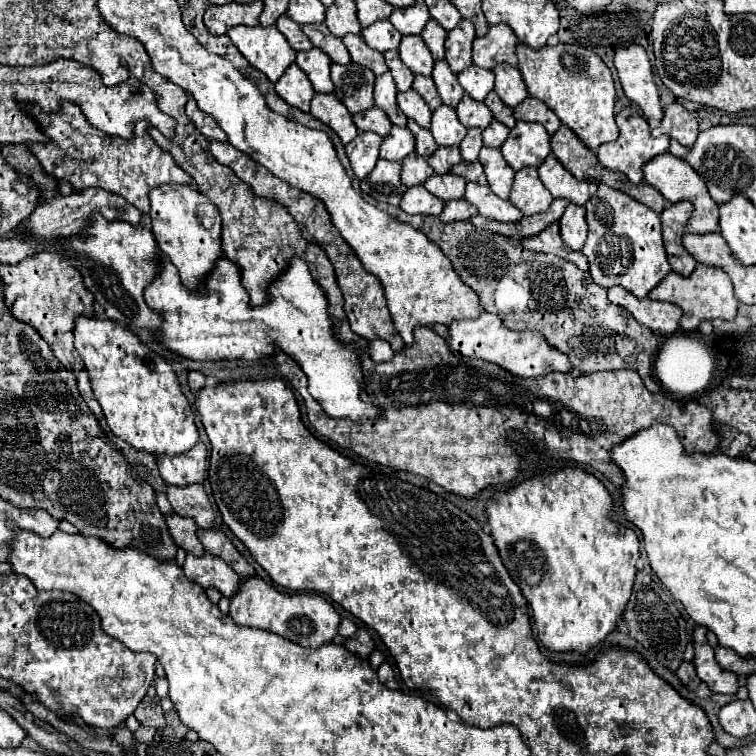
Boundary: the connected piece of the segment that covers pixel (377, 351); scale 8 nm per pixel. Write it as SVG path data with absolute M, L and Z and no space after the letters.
M377 338L377 340L369 342L369 354L371 354L373 360L379 360L379 356L393 356L395 352L391 350L391 346L389 346L387 340Z

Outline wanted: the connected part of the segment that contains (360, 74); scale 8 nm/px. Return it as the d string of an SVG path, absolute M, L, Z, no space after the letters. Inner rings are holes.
M355 62L351 64L331 64L331 80L335 84L335 96L351 110L351 114L365 112L373 106L373 72L365 66L359 66Z

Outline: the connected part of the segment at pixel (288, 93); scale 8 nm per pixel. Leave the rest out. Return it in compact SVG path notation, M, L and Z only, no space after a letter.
M291 64L285 70L285 74L277 80L275 90L289 106L309 112L309 102L311 102L315 90L313 90L309 78L305 76L305 72L301 72L297 64Z

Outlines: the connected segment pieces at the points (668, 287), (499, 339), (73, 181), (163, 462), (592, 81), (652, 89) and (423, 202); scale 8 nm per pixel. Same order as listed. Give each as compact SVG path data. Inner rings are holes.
M697 264L691 276L681 276L677 272L667 274L649 292L649 298L677 304L683 310L683 316L681 316L679 324L687 332L697 330L699 322L703 322L703 320L715 320L715 318L733 320L735 312L737 312L737 298L733 294L733 284L729 282L729 276L723 270L719 270L715 266L707 266L707 264Z
M481 312L477 318L453 320L447 328L449 328L447 344L449 344L449 350L453 356L493 362L519 378L537 378L537 376L545 376L551 372L569 372L571 370L569 358L565 358L565 354L561 354L559 350L553 350L545 342L545 338L541 338L541 334L533 334L533 332L517 334L513 330L507 330L497 314Z
M65 102L65 112L61 114L43 114L41 110L27 108L37 122L41 122L41 128L45 128L45 134L53 138L51 144L29 144L33 148L33 154L39 158L47 174L53 174L57 178L67 180L73 190L85 190L85 188L103 188L111 194L123 196L127 202L131 202L137 210L143 214L149 214L149 192L161 184L191 184L193 180L189 174L185 174L171 154L163 152L155 140L149 136L149 132L143 132L143 136L135 136L131 140L113 138L105 132L97 130L89 124L85 114L77 104Z
M197 442L191 450L177 456L159 454L157 466L165 484L187 486L187 484L203 482L207 468L207 448L203 442Z
M525 44L517 46L517 68L525 80L529 94L545 102L563 124L567 124L593 152L605 144L617 140L617 124L613 116L615 86L611 70L591 50L577 44L557 44L533 50Z
M639 44L619 48L615 52L615 68L625 96L635 102L649 120L659 122L663 118L663 110L645 48Z
M423 186L407 188L399 206L407 214L427 214L427 216L439 216L443 210L443 202L437 196L429 194Z

